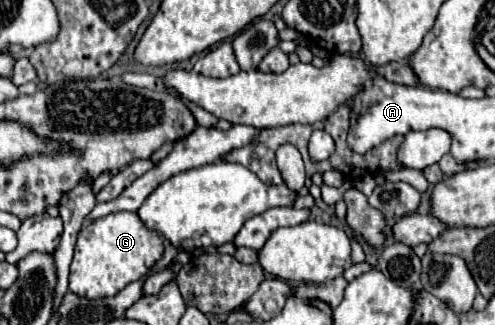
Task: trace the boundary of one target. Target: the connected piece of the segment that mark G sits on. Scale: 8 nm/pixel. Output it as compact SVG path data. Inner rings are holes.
M115 212L87 222L77 238L69 290L89 300L115 296L129 282L145 276L149 268L163 256L163 250L163 236L159 236L159 232L151 232L143 220L139 220L137 212Z

